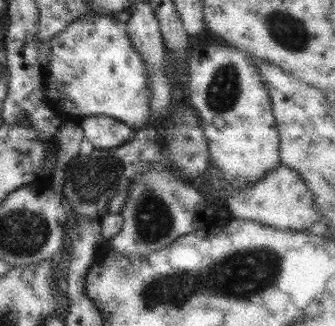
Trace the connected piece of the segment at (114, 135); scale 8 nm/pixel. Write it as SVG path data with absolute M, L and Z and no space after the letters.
M102 115L83 117L78 123L82 127L84 137L88 142L92 142L94 149L114 149L123 145L132 138L135 129L116 118Z

